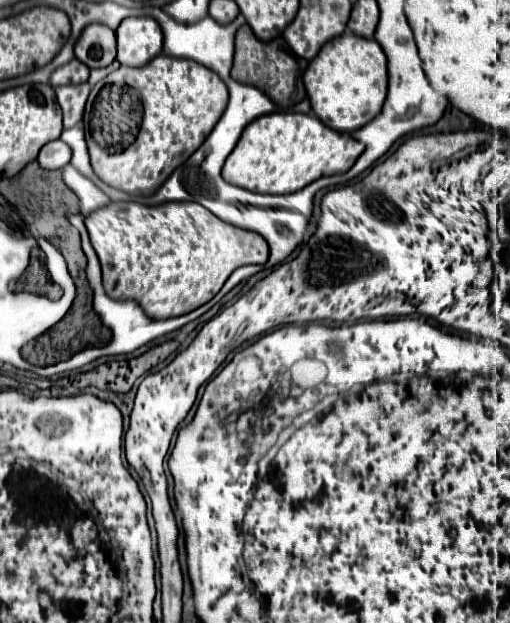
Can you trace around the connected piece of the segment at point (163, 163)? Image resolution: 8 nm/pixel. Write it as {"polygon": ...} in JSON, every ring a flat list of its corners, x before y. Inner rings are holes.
{"polygon":[[156,56,142,68,120,66,116,72,100,80,88,98,88,150,96,176,118,190,128,194,150,196,166,178,194,154,208,138,228,104,228,88,210,68,182,58]]}

